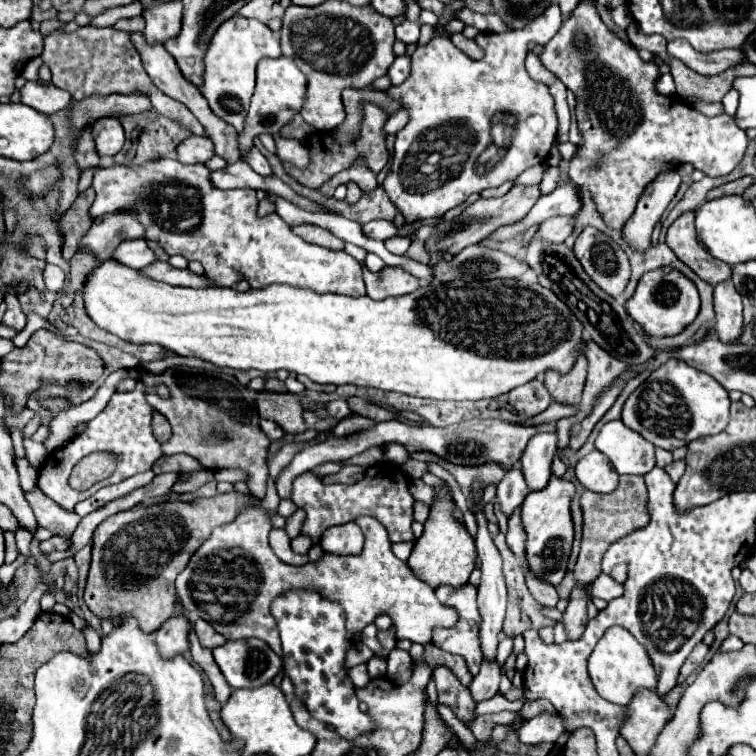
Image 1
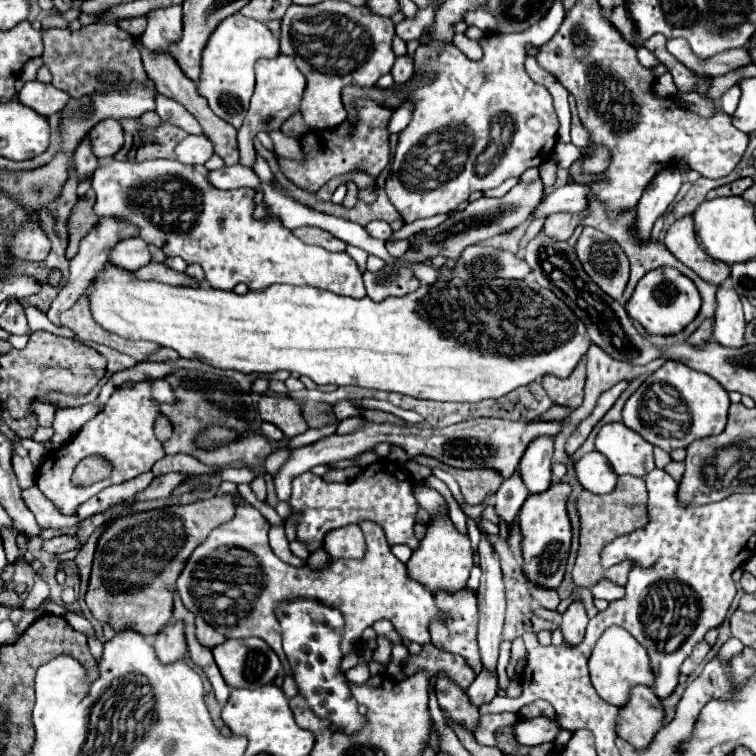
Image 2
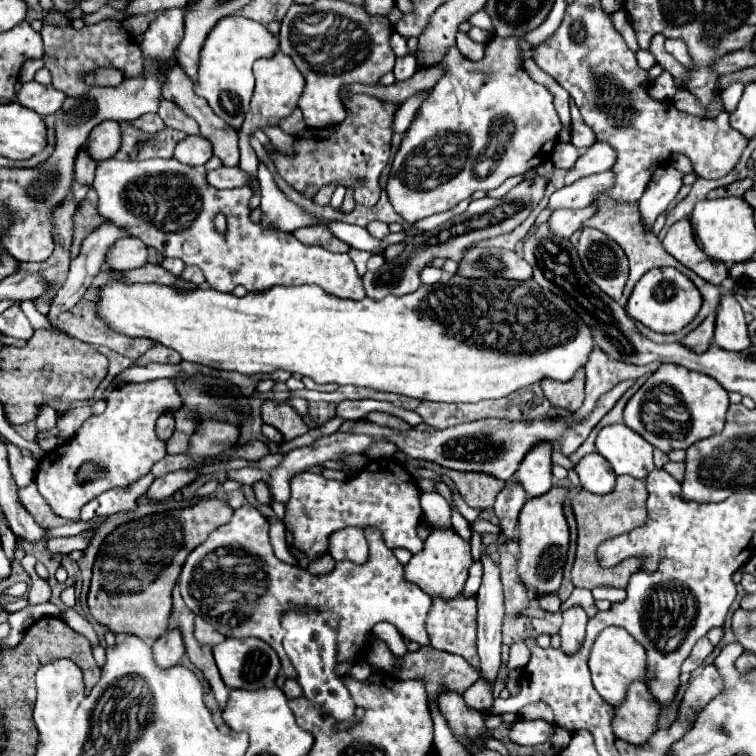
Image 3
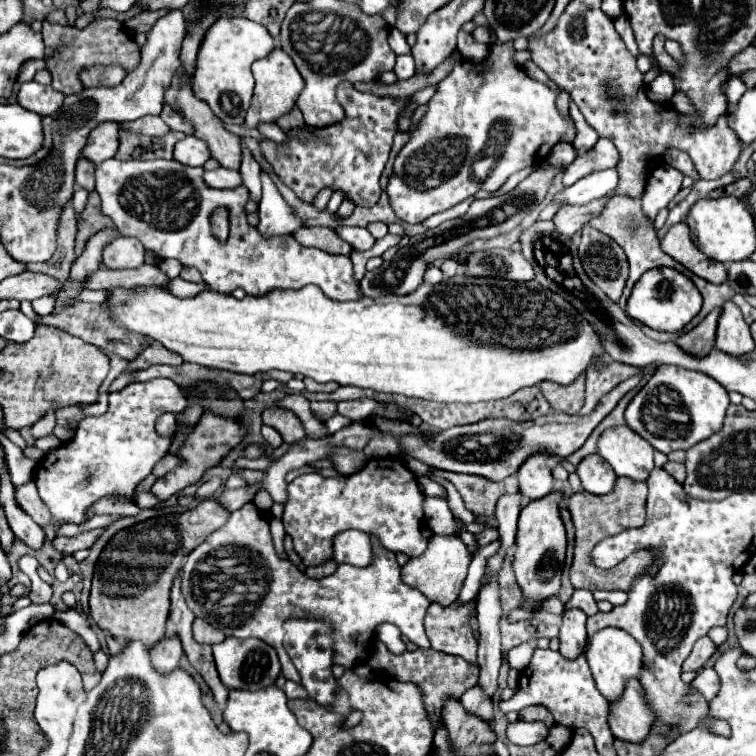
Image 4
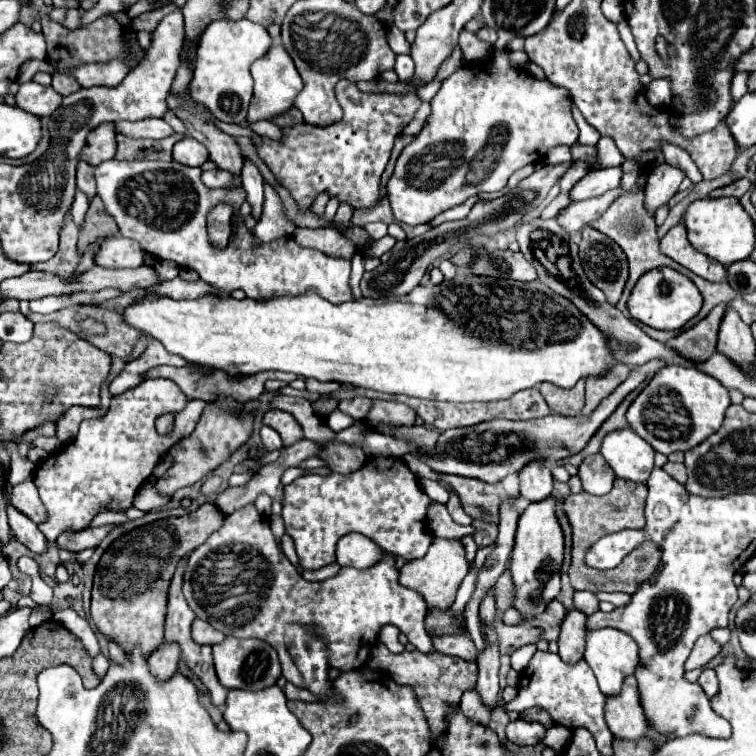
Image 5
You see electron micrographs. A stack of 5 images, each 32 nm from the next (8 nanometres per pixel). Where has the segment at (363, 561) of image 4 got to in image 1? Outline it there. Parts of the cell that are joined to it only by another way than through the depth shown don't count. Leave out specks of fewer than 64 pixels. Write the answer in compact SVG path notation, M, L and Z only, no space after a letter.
M354 522L330 526L330 530L324 530L320 544L332 554L358 554L364 546L364 534Z

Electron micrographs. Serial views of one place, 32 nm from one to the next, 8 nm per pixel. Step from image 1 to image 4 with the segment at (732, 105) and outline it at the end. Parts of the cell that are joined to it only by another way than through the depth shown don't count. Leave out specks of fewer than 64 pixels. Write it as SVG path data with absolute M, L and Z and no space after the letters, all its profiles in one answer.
M740 78L728 80L728 84L726 84L726 100L728 100L728 108L736 106L736 102L740 100L740 96L744 94L744 90L746 90L746 86L744 86L744 82L742 82Z

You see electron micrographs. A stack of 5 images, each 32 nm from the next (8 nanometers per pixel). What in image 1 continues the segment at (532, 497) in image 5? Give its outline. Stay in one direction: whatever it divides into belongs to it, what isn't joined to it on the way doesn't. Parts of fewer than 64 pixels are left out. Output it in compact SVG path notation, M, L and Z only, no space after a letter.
M540 432L530 438L520 458L520 468L530 490L542 490L548 484L552 476L550 464L556 454L556 444L558 444L556 432Z

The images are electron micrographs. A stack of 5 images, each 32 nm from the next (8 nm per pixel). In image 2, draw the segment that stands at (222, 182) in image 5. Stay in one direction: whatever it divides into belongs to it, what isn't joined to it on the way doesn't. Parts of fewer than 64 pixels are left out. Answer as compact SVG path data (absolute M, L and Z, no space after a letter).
M240 162L234 164L234 166L224 166L220 170L210 172L208 180L210 180L212 186L216 186L220 190L232 190L232 188L260 190L262 188L262 182L254 174L254 170L244 166L244 164L240 164Z

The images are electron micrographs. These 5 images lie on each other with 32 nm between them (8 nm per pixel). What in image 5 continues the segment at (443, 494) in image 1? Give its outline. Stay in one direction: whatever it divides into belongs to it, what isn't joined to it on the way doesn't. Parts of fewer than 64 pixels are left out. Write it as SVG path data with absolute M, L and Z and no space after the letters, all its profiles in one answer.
M434 538L432 546L428 548L424 558L410 560L400 568L400 582L404 586L420 592L424 596L424 600L428 602L428 608L436 606L440 610L446 610L456 598L458 588L460 588L464 576L468 574L468 566L470 566L470 562L466 558L466 550L460 540Z

